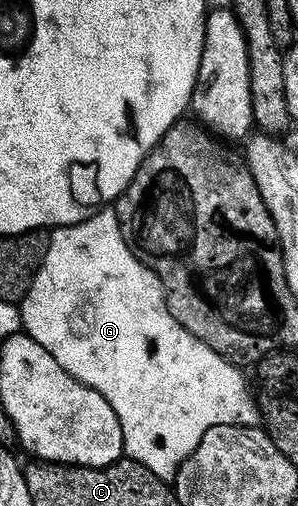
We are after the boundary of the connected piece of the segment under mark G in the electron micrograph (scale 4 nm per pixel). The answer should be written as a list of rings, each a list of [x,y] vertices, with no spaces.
[[[102,207],[100,210],[94,211],[93,215],[83,222],[68,224],[50,231],[48,237],[47,254],[34,277],[33,286],[27,290],[27,294],[19,305],[21,327],[24,335],[39,342],[39,346],[43,346],[43,350],[47,350],[47,354],[51,354],[51,358],[55,358],[55,362],[59,362],[59,366],[63,366],[63,370],[67,370],[67,374],[71,374],[71,378],[83,382],[88,388],[103,394],[103,398],[107,398],[111,410],[115,410],[115,418],[119,418],[119,426],[123,430],[124,455],[128,459],[148,466],[173,463],[176,465],[179,458],[193,453],[195,446],[201,441],[203,434],[207,434],[207,430],[211,430],[211,426],[220,424],[257,426],[262,423],[263,413],[258,401],[256,399],[253,401],[253,396],[249,393],[249,384],[245,381],[244,374],[241,373],[244,371],[238,365],[232,364],[230,360],[224,360],[219,354],[215,354],[215,350],[211,350],[211,346],[199,342],[199,338],[195,338],[195,334],[191,334],[183,326],[179,326],[179,322],[175,322],[175,318],[165,305],[165,291],[159,278],[143,261],[135,258],[135,254],[127,246],[127,242],[119,230],[117,213],[112,207]]]

